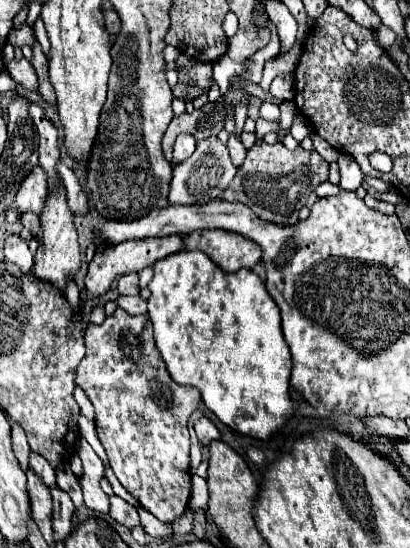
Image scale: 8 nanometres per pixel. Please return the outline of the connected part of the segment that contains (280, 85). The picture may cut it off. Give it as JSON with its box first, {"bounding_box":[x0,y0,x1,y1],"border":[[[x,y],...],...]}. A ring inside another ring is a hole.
{"bounding_box":[270,73,294,101],"border":[[[288,73],[288,75],[276,75],[272,85],[270,85],[270,95],[276,97],[276,99],[284,99],[284,101],[292,101],[294,99],[294,75]]]}

